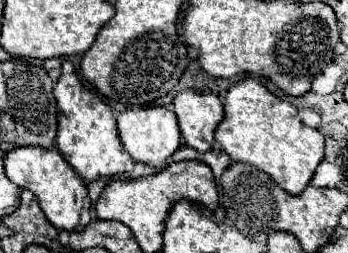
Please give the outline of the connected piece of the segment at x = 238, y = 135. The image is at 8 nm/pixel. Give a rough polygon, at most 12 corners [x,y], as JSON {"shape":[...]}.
{"shape":[[251,78],[225,94],[215,140],[299,196],[323,136]]}

